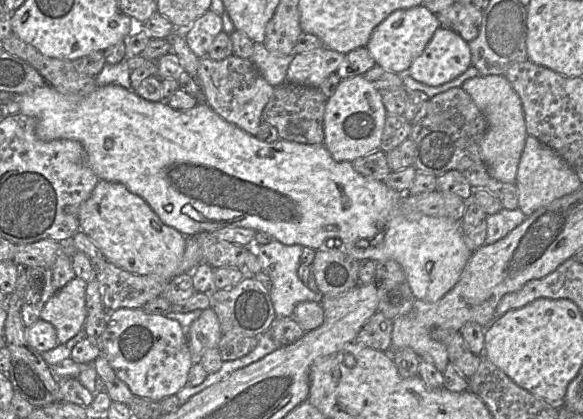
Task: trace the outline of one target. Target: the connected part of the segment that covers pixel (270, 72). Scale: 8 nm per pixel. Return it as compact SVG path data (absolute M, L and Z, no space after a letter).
M254 43L251 61L264 79L274 88L286 82L286 74L293 56L271 53L263 43Z

